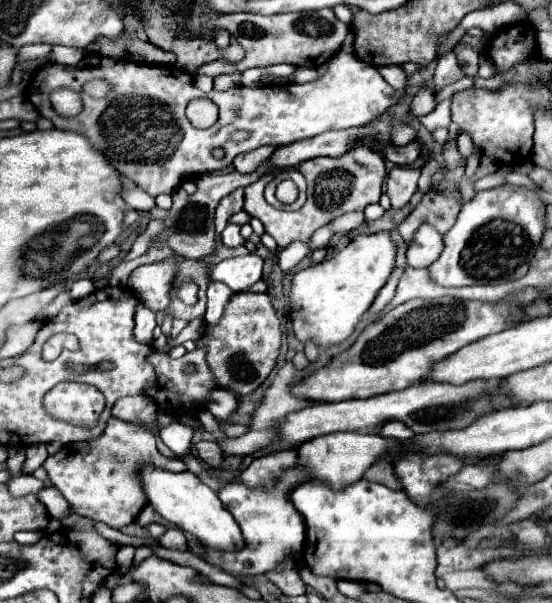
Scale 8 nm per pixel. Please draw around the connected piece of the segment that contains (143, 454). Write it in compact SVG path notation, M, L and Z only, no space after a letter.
M111 419L105 433L95 441L63 445L55 455L49 455L43 463L51 483L65 495L77 515L85 515L93 521L101 521L111 529L121 529L137 519L139 511L147 505L145 491L141 487L141 467L153 465L181 473L187 465L181 459L165 457L157 449L153 431L141 425Z

